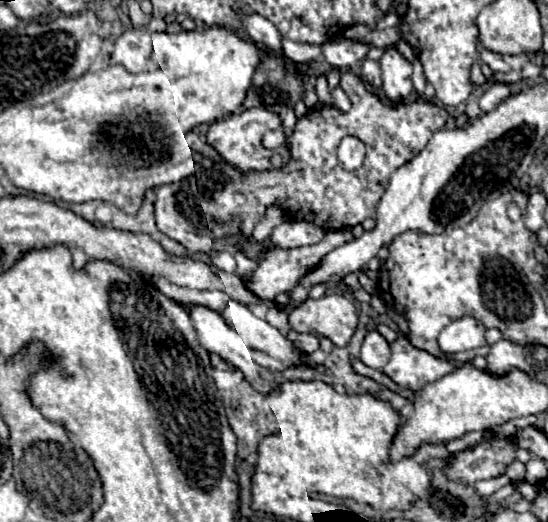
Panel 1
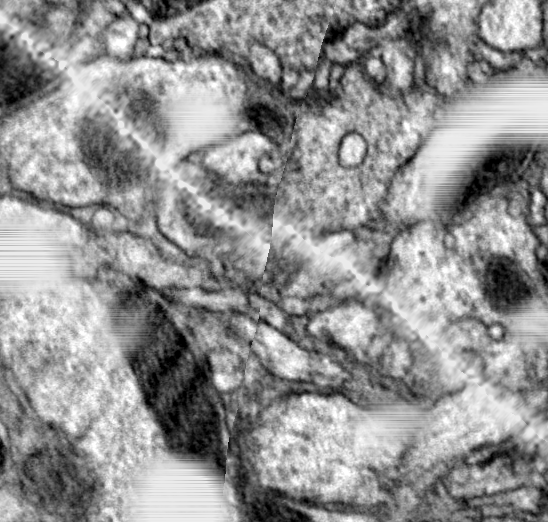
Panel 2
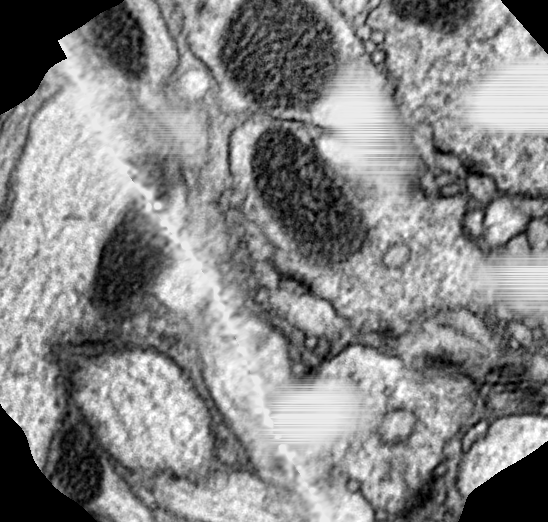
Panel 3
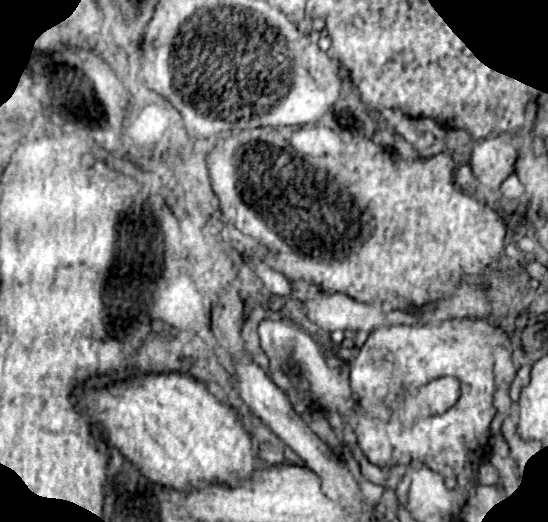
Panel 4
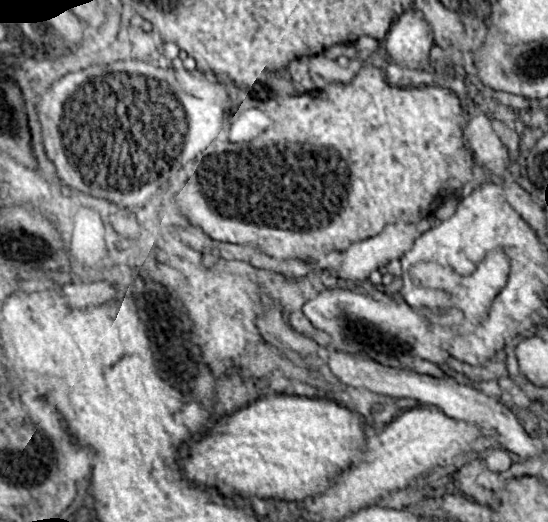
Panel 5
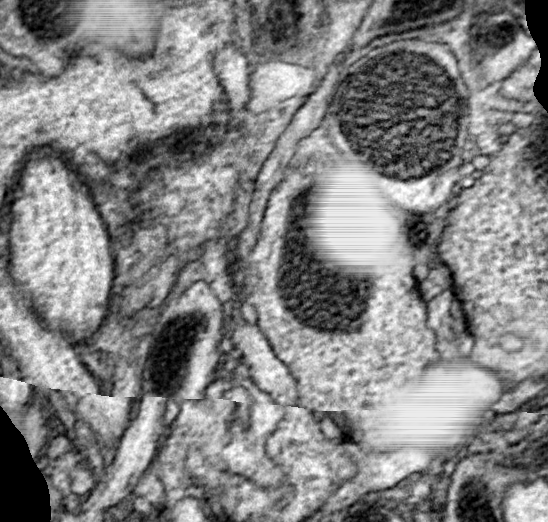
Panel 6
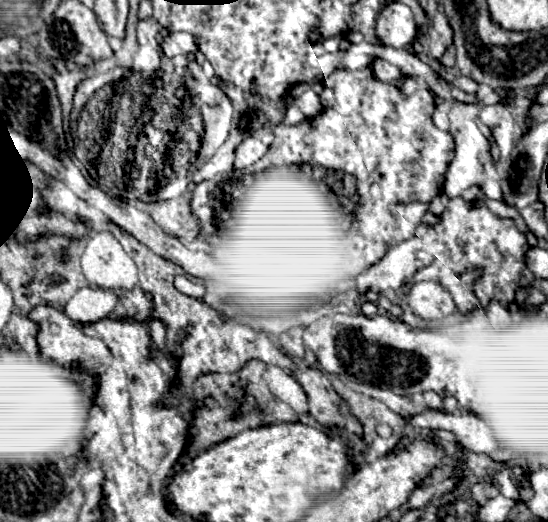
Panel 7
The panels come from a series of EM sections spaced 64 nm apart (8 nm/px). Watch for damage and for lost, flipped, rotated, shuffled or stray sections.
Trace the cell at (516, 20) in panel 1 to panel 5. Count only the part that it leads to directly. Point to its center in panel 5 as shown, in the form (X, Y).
(534, 10)

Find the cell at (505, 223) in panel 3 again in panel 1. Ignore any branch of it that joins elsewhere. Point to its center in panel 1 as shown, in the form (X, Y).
(397, 73)

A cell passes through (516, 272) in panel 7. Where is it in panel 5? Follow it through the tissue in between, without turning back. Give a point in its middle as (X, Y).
(484, 222)

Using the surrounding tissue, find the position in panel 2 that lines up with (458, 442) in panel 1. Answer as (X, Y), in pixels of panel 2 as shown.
(475, 453)

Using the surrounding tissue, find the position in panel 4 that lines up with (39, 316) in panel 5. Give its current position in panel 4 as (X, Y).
(59, 173)

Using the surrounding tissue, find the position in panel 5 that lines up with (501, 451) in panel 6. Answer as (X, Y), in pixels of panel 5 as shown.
(471, 39)

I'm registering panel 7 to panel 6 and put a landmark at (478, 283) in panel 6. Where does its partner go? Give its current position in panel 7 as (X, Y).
(308, 58)

